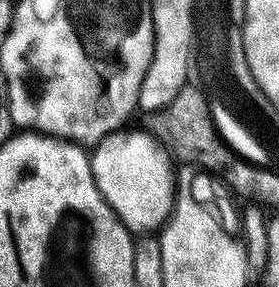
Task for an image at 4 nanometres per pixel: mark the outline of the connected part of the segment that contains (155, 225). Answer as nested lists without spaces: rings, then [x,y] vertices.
[[[148,132],[125,133],[108,134],[103,141],[92,147],[91,161],[95,184],[128,230],[160,231],[169,219],[175,197],[175,173],[173,174],[169,167],[170,155],[156,137]]]

